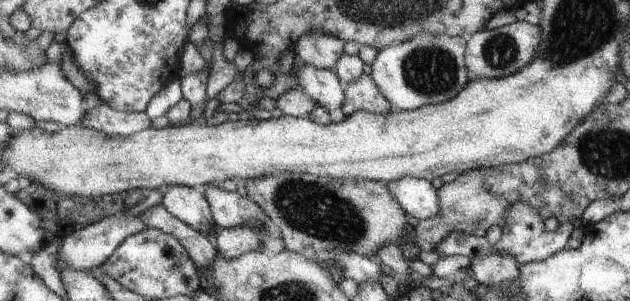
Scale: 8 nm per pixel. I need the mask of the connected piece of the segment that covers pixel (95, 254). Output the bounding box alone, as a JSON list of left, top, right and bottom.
[57,214,147,271]

